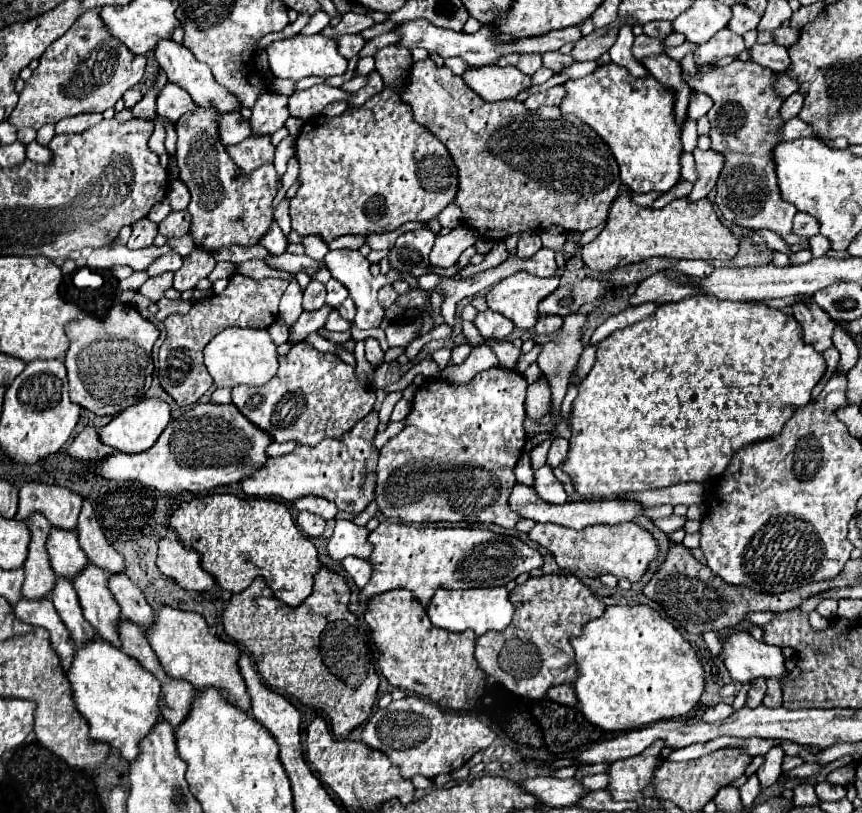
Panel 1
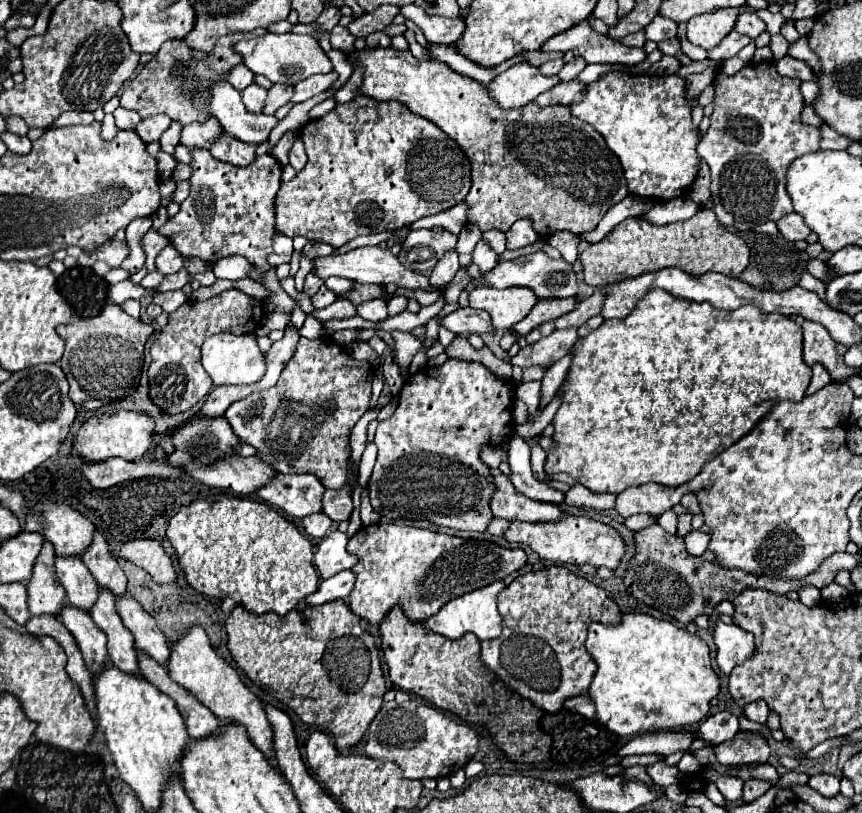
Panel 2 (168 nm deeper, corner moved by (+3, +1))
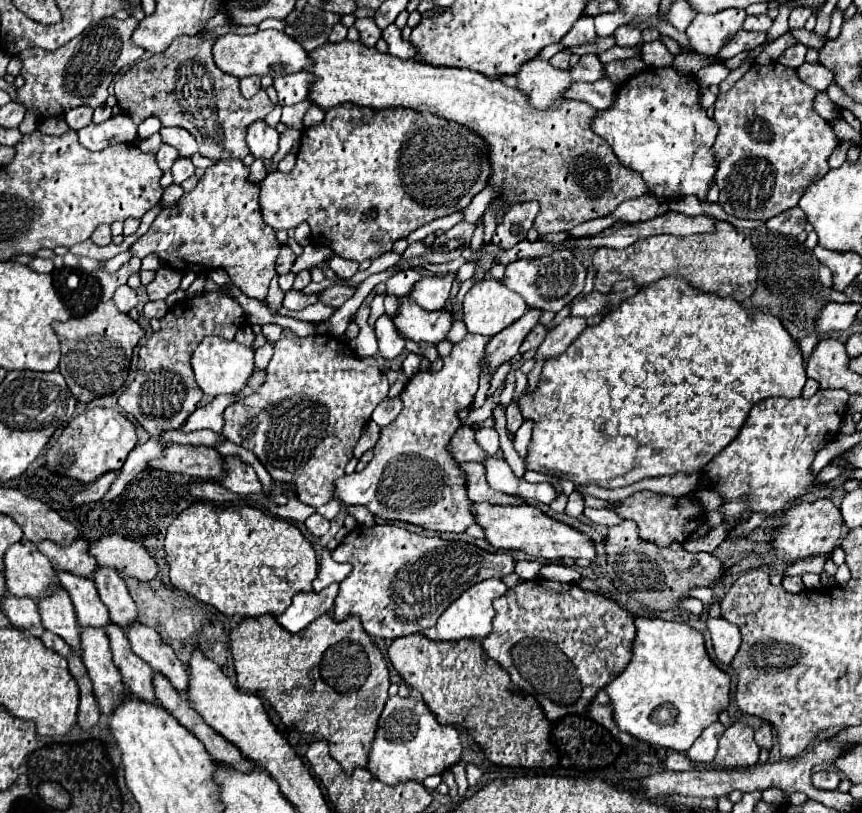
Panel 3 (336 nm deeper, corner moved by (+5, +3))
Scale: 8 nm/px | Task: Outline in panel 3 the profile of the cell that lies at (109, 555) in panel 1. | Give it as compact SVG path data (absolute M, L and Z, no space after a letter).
M98 567L94 573L94 583L100 593L102 603L108 607L110 623L128 629L138 621L138 609L130 597L124 579L110 567Z

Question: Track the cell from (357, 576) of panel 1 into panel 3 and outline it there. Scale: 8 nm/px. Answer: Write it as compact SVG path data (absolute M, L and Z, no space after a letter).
M332 583L320 593L298 593L294 595L292 605L276 617L280 627L284 627L290 633L300 633L304 627L308 627L314 619L318 619L324 613L332 613L334 599L338 595L338 583Z

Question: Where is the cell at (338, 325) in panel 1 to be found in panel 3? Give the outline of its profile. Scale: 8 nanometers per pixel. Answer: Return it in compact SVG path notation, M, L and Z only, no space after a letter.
M236 159L218 161L216 165L206 169L206 175L200 179L196 189L182 195L172 207L160 209L160 213L156 215L148 233L142 235L132 245L130 251L140 259L144 259L150 253L158 255L168 267L174 267L178 271L202 273L202 271L210 271L210 269L224 269L230 275L232 283L246 297L264 301L268 295L268 283L276 275L274 263L276 263L276 257L280 251L280 243L274 235L274 229L262 221L260 207L258 207L260 185L248 183L246 177L248 177L248 167L244 167L242 161L236 161Z

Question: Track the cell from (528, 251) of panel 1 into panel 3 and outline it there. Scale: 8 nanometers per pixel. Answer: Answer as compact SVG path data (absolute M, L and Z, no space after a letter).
M536 201L514 203L512 207L508 207L502 219L498 221L492 243L498 245L500 249L512 249L516 243L526 239L526 233L534 225L538 211L540 211L540 205Z

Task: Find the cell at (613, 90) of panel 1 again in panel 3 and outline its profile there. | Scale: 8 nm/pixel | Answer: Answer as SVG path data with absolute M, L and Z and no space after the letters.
M648 67L624 83L614 107L600 111L592 123L592 131L606 139L624 167L642 175L648 191L656 197L694 195L704 201L714 181L716 159L712 145L718 127L706 115L706 109L700 107L698 87L694 75L684 75L672 67Z

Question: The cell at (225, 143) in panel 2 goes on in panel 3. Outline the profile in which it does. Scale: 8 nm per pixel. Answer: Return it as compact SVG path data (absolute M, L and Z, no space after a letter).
M200 35L176 37L166 51L136 61L118 77L114 93L120 109L134 123L142 123L146 117L158 117L162 125L186 129L198 141L200 155L212 161L244 159L248 155L244 131L258 119L265 119L275 105L262 89L250 101L240 95L238 79L224 75L212 59L214 41L216 39L204 41Z

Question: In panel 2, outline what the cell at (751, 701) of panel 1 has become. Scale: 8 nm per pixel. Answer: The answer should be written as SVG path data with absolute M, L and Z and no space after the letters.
M752 701L750 705L746 705L744 707L744 713L746 713L746 717L750 719L750 721L758 721L758 723L766 723L766 719L768 719L768 705L766 705L766 701Z

